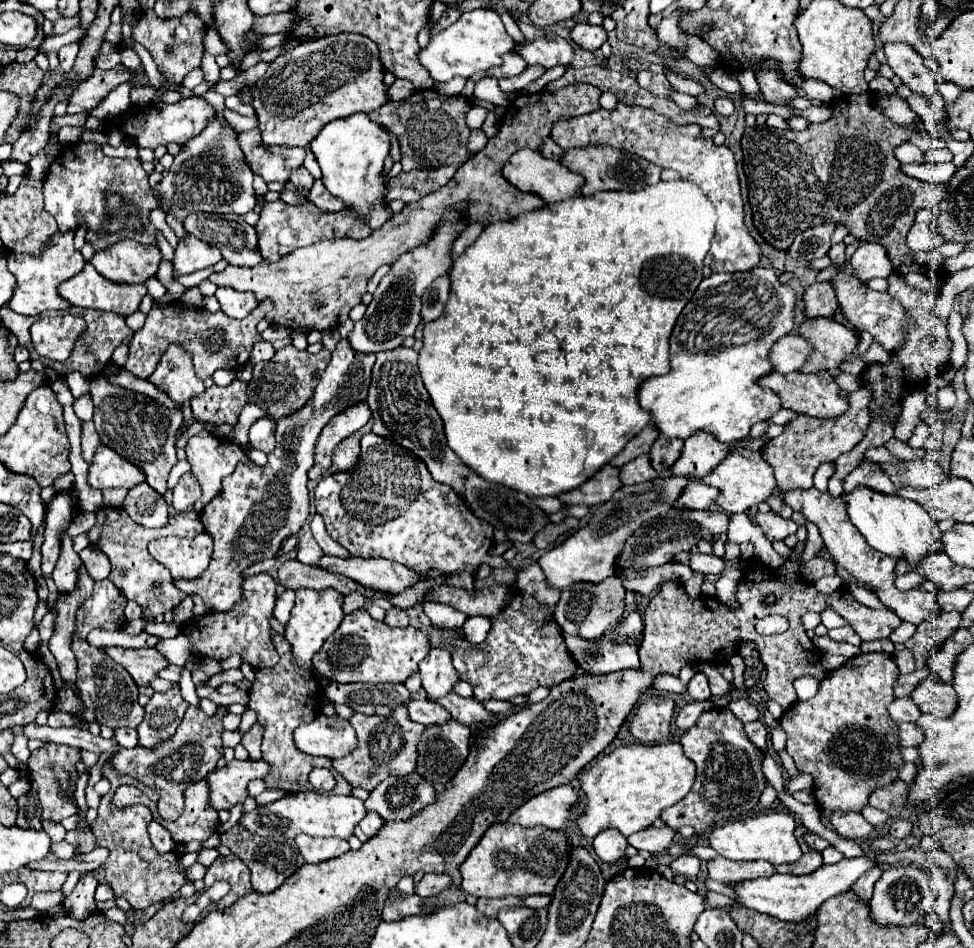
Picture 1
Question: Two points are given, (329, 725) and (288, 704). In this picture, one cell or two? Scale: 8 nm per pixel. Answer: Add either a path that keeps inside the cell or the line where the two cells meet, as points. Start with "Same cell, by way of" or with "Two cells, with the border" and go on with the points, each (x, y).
Two cells, with the border (321, 712), (318, 713), (318, 716), (312, 722), (301, 724), (293, 732), (294, 747), (297, 747), (297, 750), (303, 754), (325, 757), (332, 761)

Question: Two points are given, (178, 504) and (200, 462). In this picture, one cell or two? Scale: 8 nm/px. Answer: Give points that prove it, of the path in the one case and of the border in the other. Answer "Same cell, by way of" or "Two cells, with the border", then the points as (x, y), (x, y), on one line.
Two cells, with the border (191, 471), (191, 474), (194, 474), (197, 477), (199, 486), (201, 487), (201, 496), (199, 496), (198, 500), (195, 502), (194, 509)

